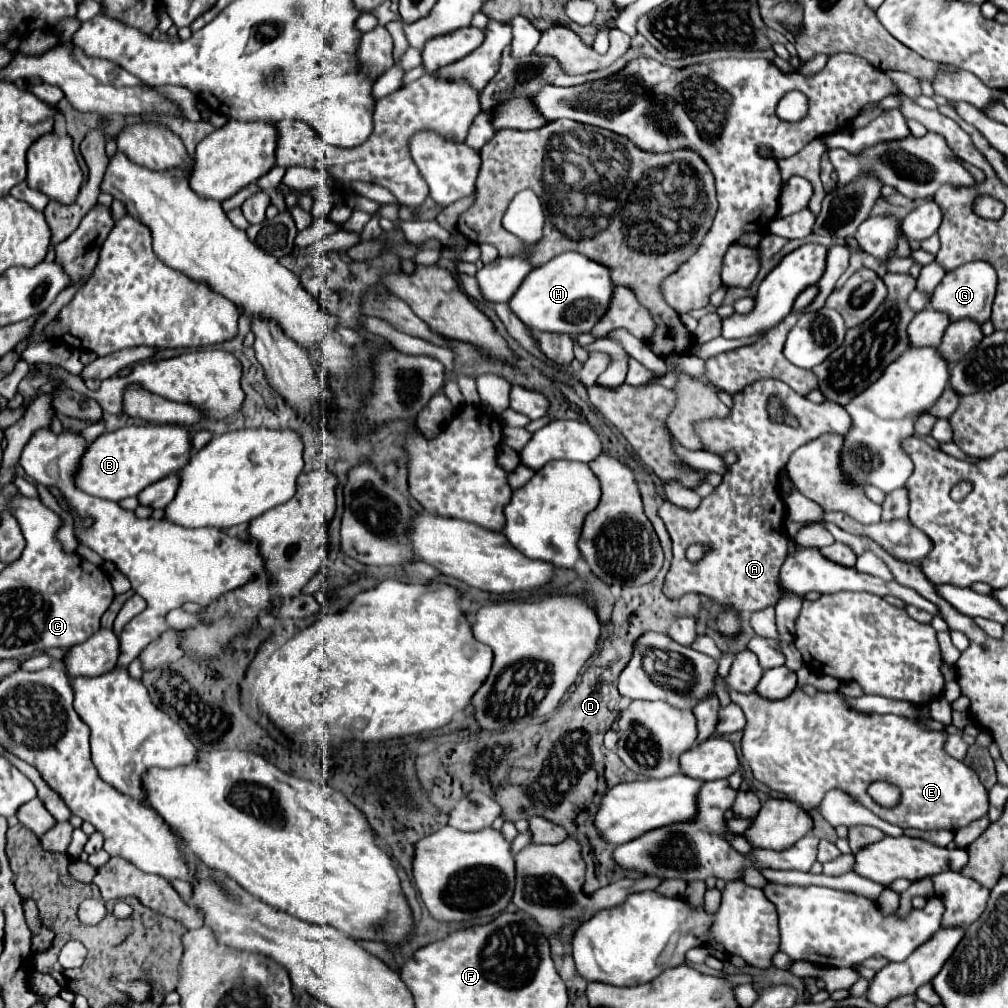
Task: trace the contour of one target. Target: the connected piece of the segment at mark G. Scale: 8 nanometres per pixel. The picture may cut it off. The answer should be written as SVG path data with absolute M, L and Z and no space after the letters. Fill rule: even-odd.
M972 261L964 267L956 267L944 275L940 285L934 289L934 295L930 299L930 305L936 311L946 311L950 315L950 321L958 319L978 319L980 323L990 319L990 309L996 293L996 271L986 261Z

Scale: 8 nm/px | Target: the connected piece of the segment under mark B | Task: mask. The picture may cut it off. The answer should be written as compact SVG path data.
M174 423L130 425L112 433L104 433L96 441L92 441L80 461L76 485L94 497L122 501L126 497L138 495L144 487L182 471L190 457L192 439L188 427Z

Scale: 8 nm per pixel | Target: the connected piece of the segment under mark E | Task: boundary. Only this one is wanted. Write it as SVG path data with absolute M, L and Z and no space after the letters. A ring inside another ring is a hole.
M726 683L726 693L730 701L740 705L746 715L746 729L744 729L744 743L742 755L750 763L754 777L770 787L772 791L782 793L786 799L808 807L818 809L824 795L830 789L840 789L854 797L860 805L870 809L882 819L906 829L948 829L958 831L960 827L980 819L988 813L988 791L980 783L978 775L964 765L962 761L950 757L944 751L944 743L948 733L946 731L926 731L918 723L898 717L898 715L878 715L878 713L862 713L848 705L846 697L840 691L822 693L818 691L814 697L806 695L804 691L796 689L786 699L770 701L760 697L756 691L744 695L730 689ZM874 781L888 781L902 789L902 801L894 809L884 809L866 793L868 785Z

